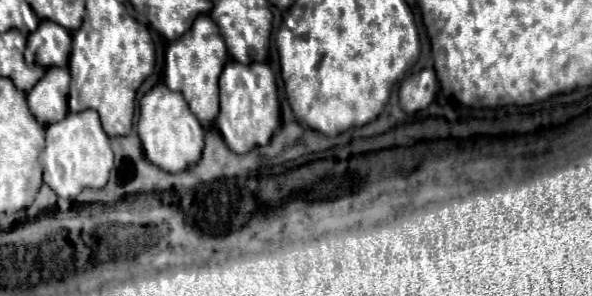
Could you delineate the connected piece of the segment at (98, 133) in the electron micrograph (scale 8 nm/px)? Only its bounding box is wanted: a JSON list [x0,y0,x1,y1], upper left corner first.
[40,112,114,198]

